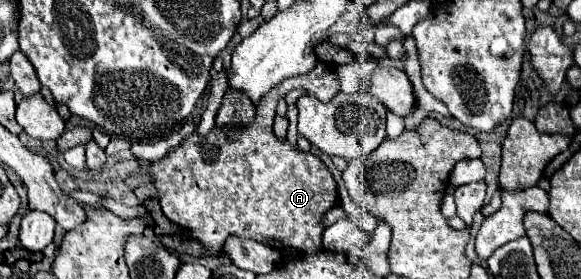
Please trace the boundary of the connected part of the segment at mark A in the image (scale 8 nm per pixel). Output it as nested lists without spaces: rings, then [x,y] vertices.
[[[318,61],[310,73],[286,79],[282,81],[282,85],[266,93],[266,97],[262,97],[262,101],[256,105],[256,121],[248,129],[214,127],[206,135],[206,139],[194,133],[186,137],[180,147],[172,149],[164,159],[154,161],[150,165],[150,175],[160,193],[160,207],[164,215],[172,223],[190,229],[192,235],[198,241],[202,241],[212,255],[220,253],[228,235],[238,235],[260,243],[270,243],[272,239],[278,239],[302,253],[314,253],[322,249],[324,227],[320,225],[320,217],[338,201],[336,181],[320,159],[296,159],[296,151],[288,143],[278,143],[278,139],[272,133],[278,101],[298,87],[304,89],[308,95],[314,95],[322,103],[330,103],[330,99],[334,99],[334,95],[340,93],[336,69],[324,61]]]

